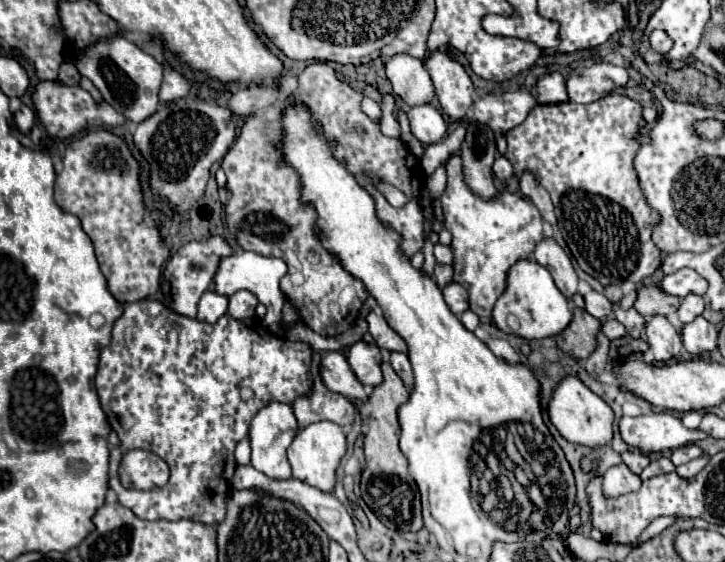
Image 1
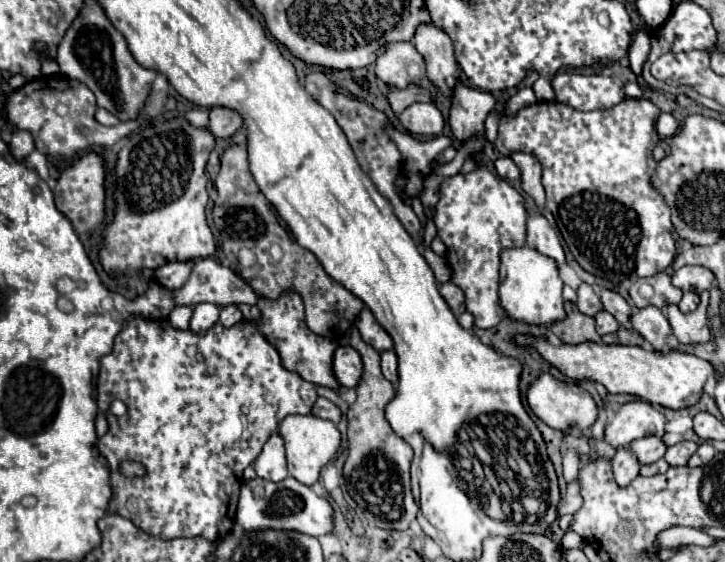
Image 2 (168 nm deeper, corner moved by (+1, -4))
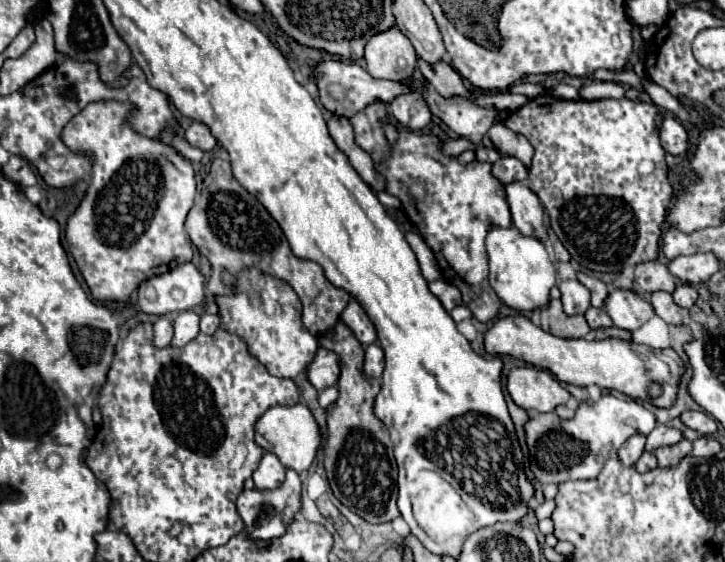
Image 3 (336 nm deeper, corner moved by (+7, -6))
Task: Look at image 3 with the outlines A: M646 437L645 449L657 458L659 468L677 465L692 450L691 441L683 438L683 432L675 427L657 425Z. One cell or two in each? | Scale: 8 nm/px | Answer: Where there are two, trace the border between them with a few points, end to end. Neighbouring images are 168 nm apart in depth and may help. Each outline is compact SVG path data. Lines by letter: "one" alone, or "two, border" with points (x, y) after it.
A: two, border (684, 438), (681, 438), (675, 444), (657, 446), (650, 452)

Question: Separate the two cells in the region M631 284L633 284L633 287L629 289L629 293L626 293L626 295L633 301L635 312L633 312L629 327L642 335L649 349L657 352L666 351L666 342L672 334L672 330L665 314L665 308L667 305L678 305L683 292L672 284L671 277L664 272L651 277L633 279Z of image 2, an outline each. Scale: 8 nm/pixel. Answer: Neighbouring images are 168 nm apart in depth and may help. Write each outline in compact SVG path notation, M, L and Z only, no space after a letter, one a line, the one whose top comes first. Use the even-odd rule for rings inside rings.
M664 272L657 273L651 277L636 278L631 281L627 297L631 298L635 310L645 307L658 307L665 311L667 305L678 305L681 301L681 290L671 282L671 277Z
M654 306L635 310L629 327L642 335L649 349L657 352L666 351L666 342L672 330L665 311Z

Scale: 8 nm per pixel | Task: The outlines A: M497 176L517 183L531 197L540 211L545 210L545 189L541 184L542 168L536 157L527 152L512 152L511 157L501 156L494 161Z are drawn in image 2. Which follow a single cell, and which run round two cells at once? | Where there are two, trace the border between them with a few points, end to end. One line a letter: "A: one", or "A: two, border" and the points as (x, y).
A: two, border (511, 158), (519, 171), (518, 181)

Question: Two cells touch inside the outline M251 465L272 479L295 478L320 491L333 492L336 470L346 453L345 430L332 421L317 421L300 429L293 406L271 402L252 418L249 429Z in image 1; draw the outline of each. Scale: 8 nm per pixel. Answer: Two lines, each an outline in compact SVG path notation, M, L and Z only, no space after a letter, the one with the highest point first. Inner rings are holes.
M271 402L268 406L263 406L263 409L255 413L249 429L252 467L272 479L284 480L292 478L287 450L294 439L294 435L298 432L298 428L293 406L281 402Z
M317 421L302 429L294 435L292 443L288 446L287 458L292 470L292 478L304 481L320 491L333 492L335 489L336 470L340 460L346 453L345 430L332 421Z

